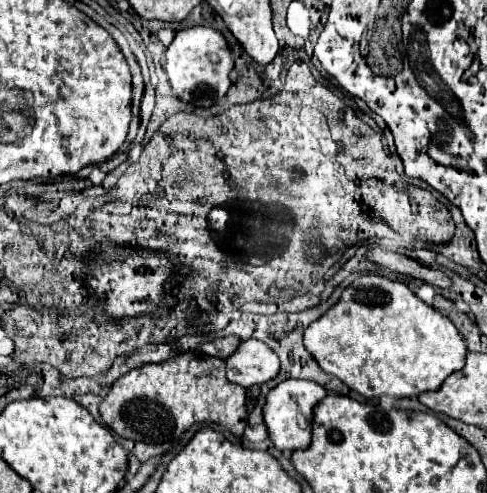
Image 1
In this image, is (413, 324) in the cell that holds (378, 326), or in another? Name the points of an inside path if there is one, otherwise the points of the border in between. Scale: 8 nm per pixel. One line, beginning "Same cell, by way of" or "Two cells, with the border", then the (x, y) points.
Same cell, by way of (396, 319)

